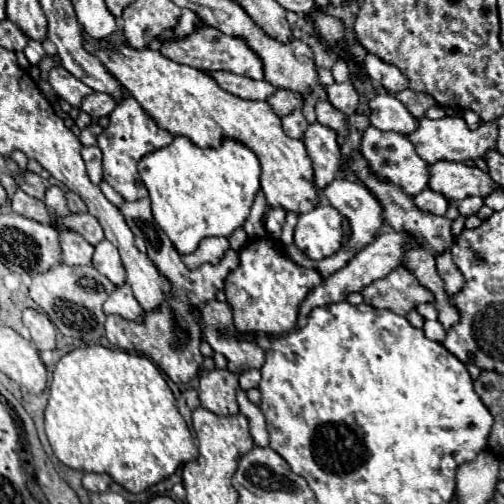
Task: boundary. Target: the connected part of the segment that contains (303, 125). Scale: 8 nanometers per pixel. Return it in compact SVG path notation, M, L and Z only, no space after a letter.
M295 109L293 113L285 115L281 121L283 121L283 131L285 131L289 137L295 137L295 139L301 139L303 133L305 133L305 129L309 127L309 123L305 121L301 109Z

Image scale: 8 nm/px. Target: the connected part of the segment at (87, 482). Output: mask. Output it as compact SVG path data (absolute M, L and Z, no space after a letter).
M83 473L83 487L87 491L95 491L95 493L103 493L107 491L111 485L111 477L109 475L99 475L99 473Z

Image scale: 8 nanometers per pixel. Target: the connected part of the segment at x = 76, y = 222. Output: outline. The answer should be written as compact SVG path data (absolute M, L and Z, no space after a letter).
M85 213L85 215L69 215L69 217L59 219L55 223L61 229L75 229L75 231L79 231L91 245L97 245L99 241L105 239L99 221L93 215L89 215L89 213Z

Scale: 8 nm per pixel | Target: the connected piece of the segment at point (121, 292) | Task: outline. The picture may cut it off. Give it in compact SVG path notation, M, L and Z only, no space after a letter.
M127 283L121 285L121 287L115 287L115 291L105 301L103 311L105 313L117 313L117 315L131 319L131 321L139 321L141 315L143 315L143 309L137 303L137 299L133 297L133 291Z

